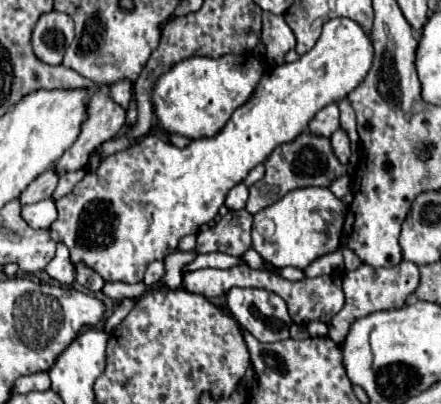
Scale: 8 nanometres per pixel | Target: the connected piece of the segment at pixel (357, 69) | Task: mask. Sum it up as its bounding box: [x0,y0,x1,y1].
[50,20,372,284]

